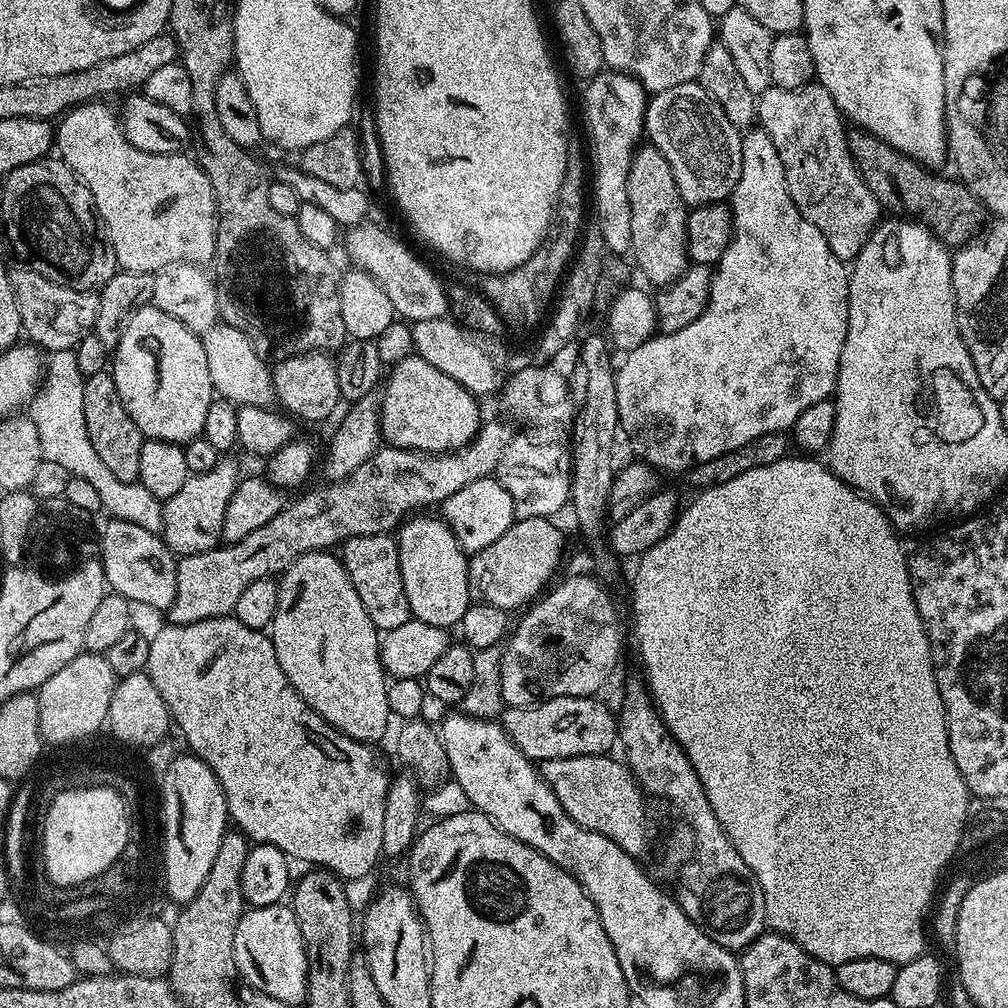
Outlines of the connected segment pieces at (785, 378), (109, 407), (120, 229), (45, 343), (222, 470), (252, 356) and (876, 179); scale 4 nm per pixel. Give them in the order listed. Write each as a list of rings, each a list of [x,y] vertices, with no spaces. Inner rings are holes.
[[[753,126],[743,133],[742,136],[742,174],[738,178],[738,186],[734,186],[730,197],[730,207],[732,209],[732,237],[726,246],[726,250],[722,254],[720,261],[714,265],[712,273],[712,285],[710,286],[710,294],[708,295],[708,304],[702,310],[702,314],[698,314],[698,318],[694,318],[694,322],[690,322],[690,326],[682,326],[682,330],[677,332],[665,332],[656,334],[653,340],[645,339],[643,342],[636,345],[627,353],[628,356],[624,361],[619,361],[618,367],[615,369],[616,374],[616,393],[618,394],[618,418],[620,419],[619,431],[628,435],[628,440],[632,443],[632,448],[637,452],[639,459],[645,464],[652,465],[653,468],[664,472],[680,472],[687,473],[689,468],[697,468],[702,462],[710,462],[714,458],[718,458],[718,454],[726,454],[730,450],[738,450],[738,446],[743,446],[746,442],[751,442],[753,438],[758,438],[761,434],[770,434],[771,432],[784,432],[791,429],[793,422],[798,418],[798,414],[802,414],[802,410],[806,410],[806,406],[810,406],[814,402],[822,402],[829,399],[836,390],[836,375],[838,374],[838,362],[842,358],[842,346],[846,342],[846,330],[848,329],[848,278],[850,268],[845,261],[840,260],[834,254],[834,250],[830,250],[830,246],[826,242],[826,238],[822,238],[822,232],[816,226],[810,223],[808,219],[800,213],[800,208],[790,198],[788,193],[788,183],[786,182],[786,170],[782,166],[782,158],[776,149],[776,141],[770,138],[770,134],[764,131],[759,126]]]
[[[105,370],[84,377],[82,406],[86,414],[86,434],[90,434],[90,446],[94,446],[98,458],[102,458],[103,464],[114,473],[114,478],[131,484],[137,483],[140,479],[138,462],[146,438],[138,430],[138,426],[134,426],[134,418],[130,418],[126,406],[122,406],[111,371]]]
[[[89,102],[69,108],[59,117],[54,128],[54,148],[64,165],[85,184],[92,195],[99,223],[116,256],[117,265],[125,272],[151,272],[167,264],[186,261],[207,265],[216,254],[216,199],[210,178],[184,154],[150,154],[138,150],[124,137],[121,117],[108,102]]]
[[[27,266],[9,267],[8,277],[18,306],[23,335],[28,336],[27,339],[37,348],[49,353],[67,348],[75,349],[80,339],[95,329],[100,301],[95,291],[79,292],[73,288],[58,286],[58,282],[42,278],[42,274]]]
[[[221,458],[214,466],[214,470],[206,474],[189,475],[188,480],[182,482],[182,490],[178,490],[174,498],[163,501],[162,535],[168,549],[177,557],[202,554],[221,543],[224,519],[232,496],[236,492],[238,477],[241,475],[239,466],[228,459],[232,458]]]
[[[217,322],[202,334],[202,339],[206,350],[206,366],[210,366],[212,391],[217,397],[231,400],[237,406],[272,408],[276,404],[272,369],[246,333],[229,324]]]
[[[857,127],[848,132],[848,149],[866,186],[870,186],[870,194],[874,194],[881,209],[897,208],[900,211],[897,213],[905,217],[918,218],[920,223],[927,225],[945,245],[960,247],[985,223],[984,205],[959,179],[947,180],[944,176],[931,176],[928,173],[931,171],[925,165],[917,164],[909,156],[897,154],[889,144]]]

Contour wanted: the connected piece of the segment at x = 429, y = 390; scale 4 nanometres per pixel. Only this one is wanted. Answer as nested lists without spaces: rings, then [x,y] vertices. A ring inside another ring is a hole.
[[[415,354],[391,365],[389,372],[380,396],[380,435],[391,447],[439,454],[455,452],[476,437],[482,423],[477,397],[450,374],[442,374]]]

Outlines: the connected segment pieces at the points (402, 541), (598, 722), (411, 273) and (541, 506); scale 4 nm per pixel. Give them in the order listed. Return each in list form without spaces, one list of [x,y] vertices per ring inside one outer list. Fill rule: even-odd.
[[[413,514],[398,529],[398,562],[402,566],[402,586],[406,586],[406,602],[410,602],[413,620],[449,630],[459,625],[466,614],[469,557],[460,549],[458,538],[439,515]]]
[[[559,696],[543,700],[529,708],[505,707],[502,725],[506,734],[517,744],[518,750],[533,762],[554,758],[603,756],[618,744],[618,720],[614,712],[590,696]]]
[[[365,222],[347,229],[348,256],[355,267],[368,272],[386,290],[386,298],[390,298],[393,313],[408,322],[438,318],[449,311],[449,299],[440,280],[403,244],[395,240],[384,228],[375,228],[372,222]]]
[[[520,430],[513,435],[498,462],[494,478],[507,490],[514,502],[514,510],[519,519],[556,518],[560,511],[567,509],[572,494],[572,449],[569,441],[563,440],[556,430]]]

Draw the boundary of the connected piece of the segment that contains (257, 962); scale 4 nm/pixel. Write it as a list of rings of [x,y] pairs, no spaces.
[[[281,902],[279,904],[271,904],[270,906],[262,906],[261,908],[249,907],[241,916],[236,933],[234,934],[234,958],[236,960],[236,971],[242,977],[244,975],[243,983],[249,988],[256,988],[260,992],[264,992],[270,998],[278,998],[278,1002],[286,1002],[289,1006],[296,1006],[296,1004],[303,1005],[308,995],[308,959],[306,958],[306,946],[302,942],[302,930],[298,930],[298,922],[296,916],[292,913],[291,907],[287,903]]]

